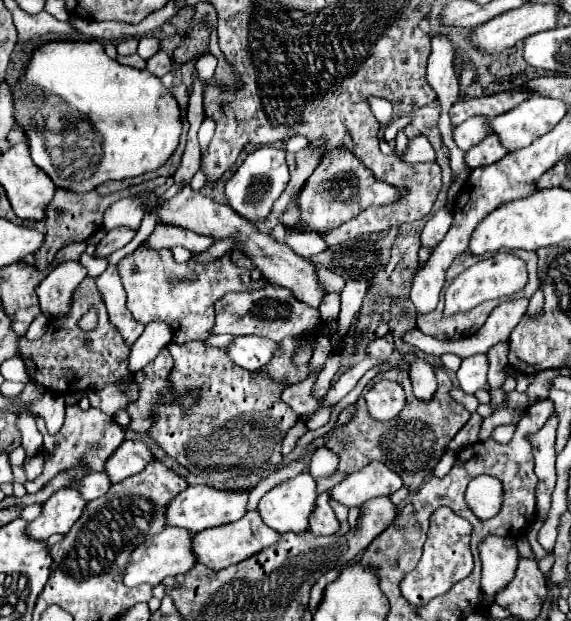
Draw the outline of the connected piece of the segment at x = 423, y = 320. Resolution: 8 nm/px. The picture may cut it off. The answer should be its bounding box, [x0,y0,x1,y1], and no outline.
[416,295,500,339]

